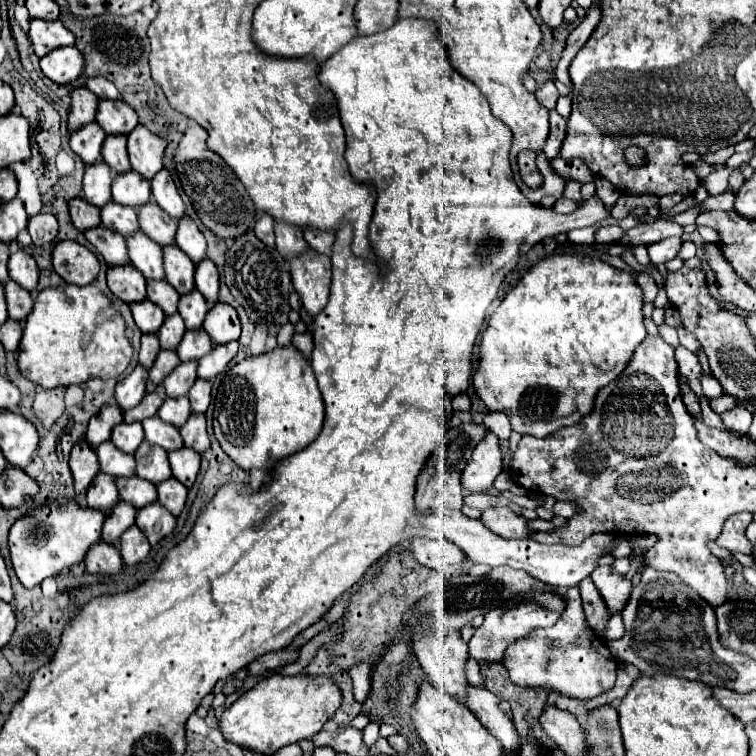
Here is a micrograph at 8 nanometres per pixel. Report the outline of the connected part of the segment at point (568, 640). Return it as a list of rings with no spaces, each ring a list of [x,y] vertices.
[[[574,586],[566,593],[568,609],[556,625],[546,629],[534,629],[526,637],[514,641],[506,653],[502,665],[508,669],[510,681],[518,687],[556,691],[562,697],[574,697],[578,701],[590,701],[616,683],[618,665],[610,655],[606,643],[586,623],[580,595],[580,587]]]

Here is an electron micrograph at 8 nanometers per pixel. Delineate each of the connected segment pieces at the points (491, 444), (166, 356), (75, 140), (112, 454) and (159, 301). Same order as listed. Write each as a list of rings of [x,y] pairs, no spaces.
[[[488,431],[488,437],[476,445],[466,469],[462,471],[462,487],[470,493],[482,493],[488,489],[496,475],[502,471],[502,457],[498,447],[498,437]]]
[[[160,351],[152,369],[150,369],[150,377],[148,377],[148,385],[146,391],[152,393],[168,373],[172,373],[172,369],[176,369],[180,365],[180,359],[176,355],[176,351]]]
[[[90,123],[80,131],[70,135],[70,149],[82,157],[86,165],[94,165],[102,161],[102,143],[106,133],[98,123]]]
[[[112,441],[102,443],[98,449],[98,463],[100,463],[100,471],[118,479],[118,477],[132,477],[136,471],[136,461],[134,457],[122,453],[120,449],[116,449],[116,445],[112,445]]]
[[[148,281],[148,299],[156,303],[168,317],[178,311],[180,295],[168,281]]]

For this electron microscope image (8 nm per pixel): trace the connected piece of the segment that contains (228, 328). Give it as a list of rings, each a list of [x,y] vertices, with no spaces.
[[[216,303],[204,319],[204,331],[210,335],[214,345],[226,345],[228,341],[238,341],[240,321],[234,307]]]

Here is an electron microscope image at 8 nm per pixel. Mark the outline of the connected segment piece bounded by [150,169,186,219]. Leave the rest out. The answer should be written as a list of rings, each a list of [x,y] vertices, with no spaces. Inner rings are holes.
[[[166,169],[156,173],[154,179],[150,181],[150,185],[152,185],[152,197],[160,209],[164,209],[174,219],[180,219],[186,215],[186,205],[180,199],[178,189],[176,189],[176,185]]]

